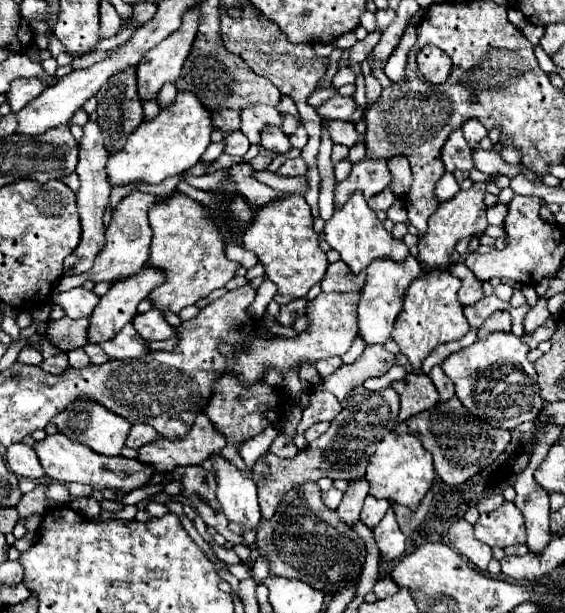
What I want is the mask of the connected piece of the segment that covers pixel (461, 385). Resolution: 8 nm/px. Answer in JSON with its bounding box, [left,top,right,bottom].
[440,332,544,430]

